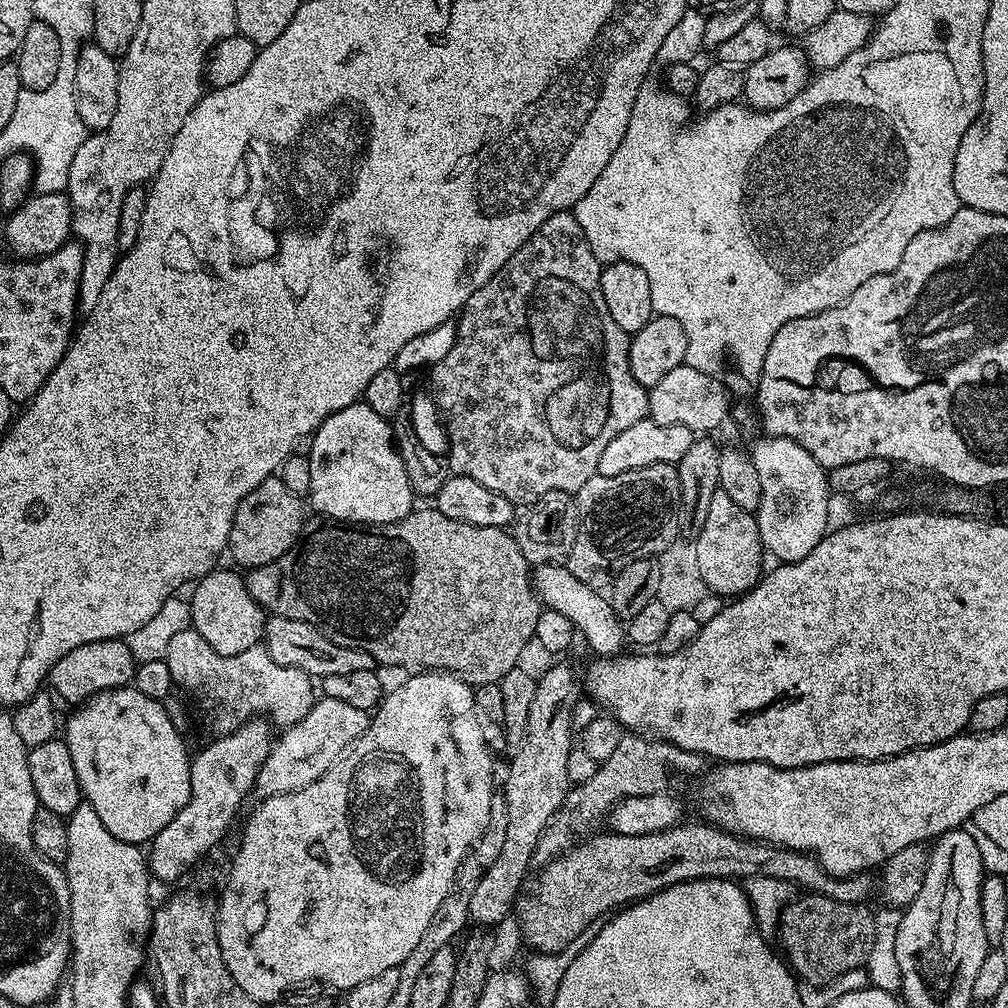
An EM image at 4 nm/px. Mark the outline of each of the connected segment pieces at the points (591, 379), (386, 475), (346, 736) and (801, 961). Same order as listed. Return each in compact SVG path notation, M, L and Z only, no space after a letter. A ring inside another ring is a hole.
M571 211L559 212L546 218L546 222L542 222L542 226L534 230L530 239L483 286L475 288L470 294L455 321L456 337L454 346L450 346L450 354L446 354L442 362L433 364L430 369L432 400L440 407L440 412L444 415L444 428L448 431L447 467L457 476L474 478L474 482L482 482L486 490L502 494L502 498L509 500L513 506L520 504L531 506L537 498L551 492L576 493L591 476L597 475L598 458L602 458L602 450L606 450L606 445L612 439L618 438L622 430L634 426L634 422L648 416L649 389L643 388L630 370L628 365L630 336L610 316L610 310L607 309L602 294L601 271L602 261L590 250L586 234L582 234L582 226L578 226Z
M357 402L330 414L315 431L314 446L308 455L310 462L310 490L307 499L312 500L313 513L332 522L349 524L389 524L406 518L414 511L412 483L406 474L406 466L396 449L394 429L385 417L380 416L370 406Z
M329 696L317 699L306 718L291 724L275 737L266 762L260 764L255 795L260 798L277 796L279 792L310 786L310 782L322 778L322 774L326 774L326 770L330 770L330 766L363 736L369 723L369 713L358 710L358 706L349 706L347 702L338 702L338 698Z
M815 894L797 895L780 913L778 933L780 932L780 944L784 947L783 959L803 983L821 986L833 984L842 974L867 965L870 946L874 946L875 921L873 909L871 907L868 909L864 904L838 902L829 896Z

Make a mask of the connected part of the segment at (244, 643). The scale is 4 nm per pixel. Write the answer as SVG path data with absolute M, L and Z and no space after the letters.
M223 566L207 572L195 581L190 595L192 627L223 656L242 654L242 650L257 647L264 634L266 613L250 594L245 577L236 572L227 572Z

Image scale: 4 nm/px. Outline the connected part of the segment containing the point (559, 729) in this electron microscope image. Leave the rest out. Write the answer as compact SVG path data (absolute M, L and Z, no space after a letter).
M568 664L546 669L544 677L536 681L524 741L511 757L512 765L502 789L506 802L506 838L502 841L502 851L494 858L494 866L482 874L482 882L474 886L474 894L470 894L468 919L473 925L492 926L488 924L500 924L513 915L516 897L526 884L524 875L534 864L538 840L564 805L570 789L566 758L570 758L574 747L572 711L581 692L578 672Z

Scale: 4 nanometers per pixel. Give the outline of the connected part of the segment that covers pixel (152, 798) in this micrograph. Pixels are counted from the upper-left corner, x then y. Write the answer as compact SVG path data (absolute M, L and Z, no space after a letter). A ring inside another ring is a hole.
M125 686L123 688L111 688L105 692L99 692L96 696L91 696L85 700L83 704L75 709L76 712L68 720L68 725L63 725L62 738L68 744L70 750L70 758L74 762L74 774L78 774L78 782L83 799L90 806L94 806L94 810L98 810L98 818L102 818L102 822L106 826L106 830L110 830L110 834L114 834L114 838L125 840L131 844L140 846L145 842L151 842L153 838L160 833L166 825L174 818L174 814L178 814L178 810L182 810L182 806L186 806L186 802L190 798L192 791L190 790L190 770L192 769L192 761L190 759L190 751L184 745L184 740L180 737L181 729L176 727L171 721L167 707L161 701L154 698L146 698L146 694L142 694L135 686Z

